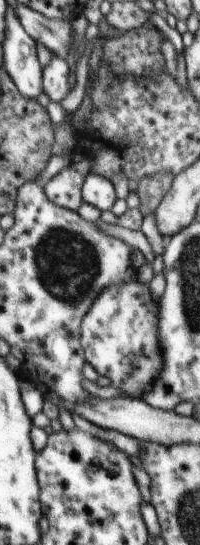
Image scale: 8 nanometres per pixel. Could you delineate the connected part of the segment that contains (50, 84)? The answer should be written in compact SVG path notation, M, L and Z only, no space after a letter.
M53 55L51 62L43 68L43 93L47 94L51 101L60 104L71 92L68 78L67 61Z

